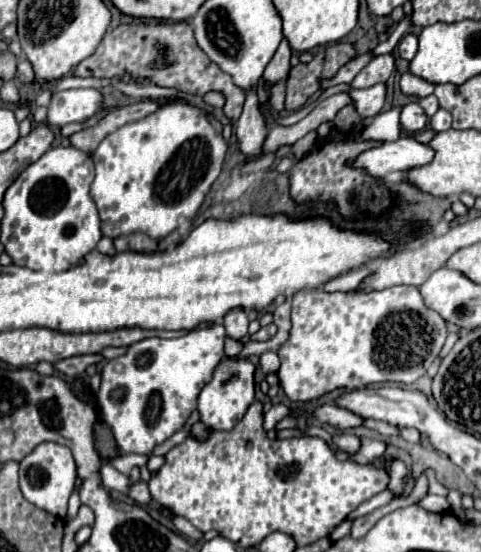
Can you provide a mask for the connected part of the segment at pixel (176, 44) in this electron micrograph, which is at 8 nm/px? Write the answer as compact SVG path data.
M157 22L157 24L121 24L115 30L109 30L101 40L95 54L83 60L73 76L97 76L97 78L113 78L113 76L131 76L135 82L153 82L157 86L175 88L185 94L207 94L211 90L221 92L225 96L223 112L229 120L237 120L241 116L241 108L245 102L243 88L235 86L231 76L227 76L209 56L195 44L193 28L187 22Z

